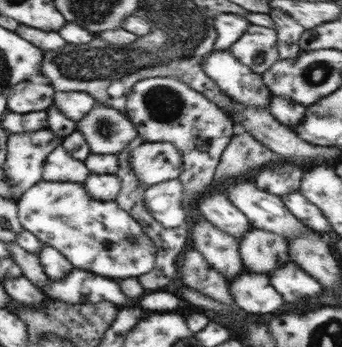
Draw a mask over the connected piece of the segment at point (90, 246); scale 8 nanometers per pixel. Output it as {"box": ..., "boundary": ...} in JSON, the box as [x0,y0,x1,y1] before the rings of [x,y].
{"box":[16,180,156,281],"boundary":[[[40,180],[30,187],[16,203],[21,226],[34,234],[43,244],[54,247],[66,256],[74,268],[118,281],[128,279],[128,277],[140,277],[144,273],[150,273],[155,267],[156,246],[142,229],[141,223],[134,220],[115,201],[93,199],[81,183]]]}

